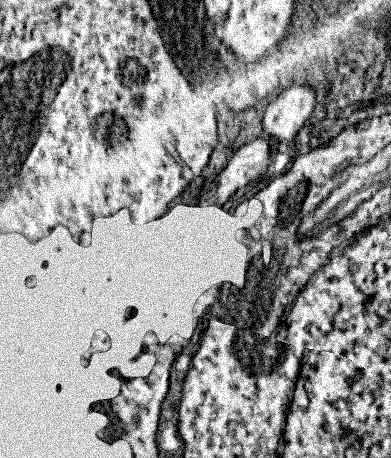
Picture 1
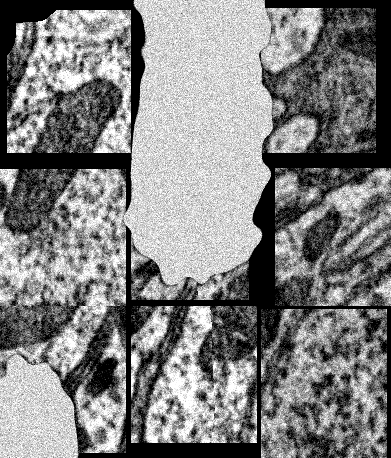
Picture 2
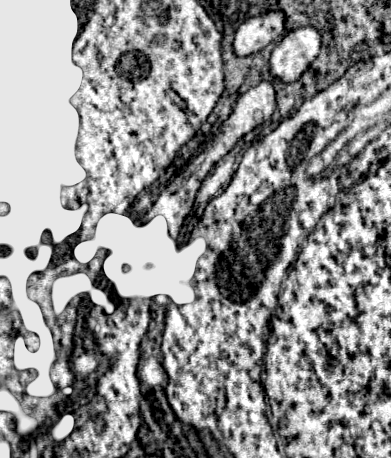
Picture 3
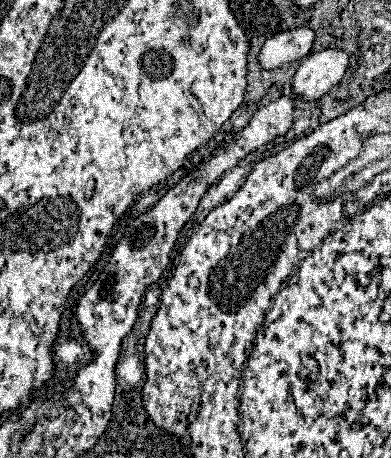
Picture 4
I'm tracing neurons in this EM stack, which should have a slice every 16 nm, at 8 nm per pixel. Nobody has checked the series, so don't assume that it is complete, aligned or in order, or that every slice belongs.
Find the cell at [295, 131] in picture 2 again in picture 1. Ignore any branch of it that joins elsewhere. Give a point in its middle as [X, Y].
[289, 112]

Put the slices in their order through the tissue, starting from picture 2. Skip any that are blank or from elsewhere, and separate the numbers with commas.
2, 1, 3, 4

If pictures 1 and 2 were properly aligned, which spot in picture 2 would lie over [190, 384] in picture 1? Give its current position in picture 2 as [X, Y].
[158, 390]

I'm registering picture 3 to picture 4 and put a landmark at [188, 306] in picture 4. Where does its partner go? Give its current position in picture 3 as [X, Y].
[200, 300]

